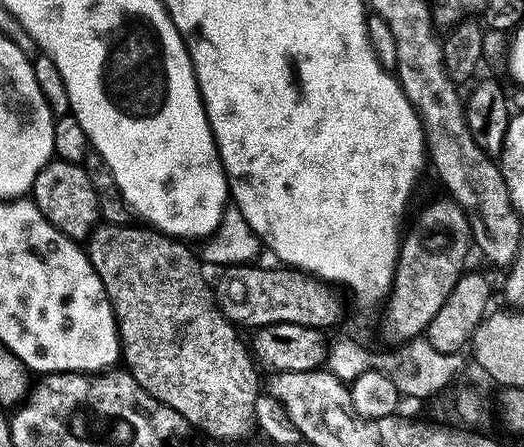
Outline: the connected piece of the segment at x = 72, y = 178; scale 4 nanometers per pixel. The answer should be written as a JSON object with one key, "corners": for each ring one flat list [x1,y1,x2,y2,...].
{"corners":[[53,158,38,173,30,192,31,202,44,214,46,221,50,221,50,225,57,227,66,238,77,241,87,240,102,219,96,187,84,169,79,163]]}

